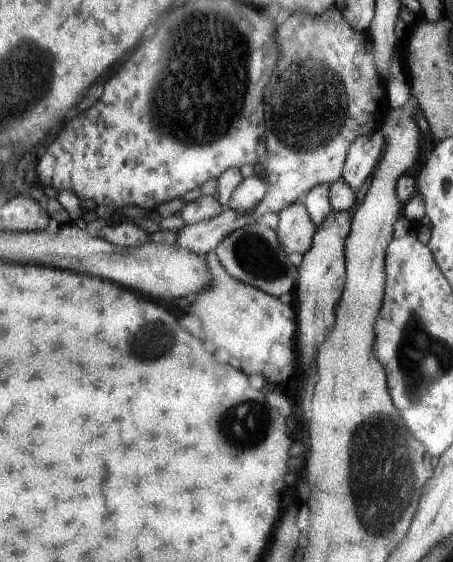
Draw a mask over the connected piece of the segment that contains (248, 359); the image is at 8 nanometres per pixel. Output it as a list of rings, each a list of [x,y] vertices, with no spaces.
[[[212,251],[206,259],[210,269],[210,285],[202,293],[190,297],[188,309],[188,315],[202,321],[202,329],[206,333],[204,341],[214,343],[220,349],[220,357],[224,357],[228,365],[242,365],[240,369],[248,375],[260,375],[266,383],[274,385],[288,381],[296,371],[298,311],[282,299],[232,277],[216,251]]]

